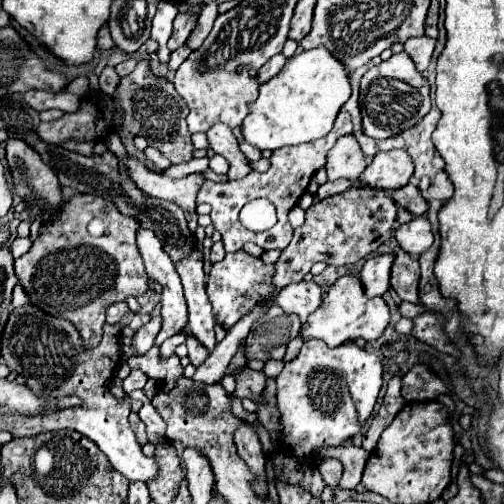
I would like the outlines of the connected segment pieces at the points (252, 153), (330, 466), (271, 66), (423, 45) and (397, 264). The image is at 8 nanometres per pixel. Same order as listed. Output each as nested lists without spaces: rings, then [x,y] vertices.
[[[236,127],[232,129],[234,136],[238,140],[240,150],[246,155],[246,157],[252,161],[258,161],[262,158],[261,151],[256,149],[255,147],[249,145],[246,141],[244,141],[241,134],[241,127]]]
[[[326,459],[326,483],[330,483],[330,487],[336,487],[340,475],[342,475],[342,463],[338,459]]]
[[[278,53],[278,55],[274,55],[262,69],[260,69],[260,83],[266,83],[268,79],[272,79],[282,67],[284,67],[284,63],[288,61],[288,57],[284,55],[284,53]]]
[[[412,37],[404,43],[404,51],[414,59],[418,71],[424,71],[432,59],[436,47],[436,39],[430,37]]]
[[[396,249],[396,259],[392,265],[392,289],[400,295],[402,301],[410,301],[414,305],[420,305],[418,297],[418,281],[420,281],[420,267],[418,261],[414,261],[406,251]]]

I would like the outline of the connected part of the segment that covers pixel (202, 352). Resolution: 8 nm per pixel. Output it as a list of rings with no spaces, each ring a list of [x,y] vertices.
[[[188,335],[188,339],[186,339],[186,347],[188,347],[188,357],[190,357],[190,361],[192,361],[196,367],[208,357],[208,349],[206,349],[198,339],[192,339],[190,335]]]

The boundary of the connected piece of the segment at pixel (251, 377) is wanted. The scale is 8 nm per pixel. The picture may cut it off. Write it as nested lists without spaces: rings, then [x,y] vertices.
[[[240,367],[234,371],[234,379],[236,379],[236,397],[250,397],[254,401],[258,401],[258,395],[262,393],[264,385],[266,385],[266,375],[262,371],[252,371],[250,367]]]

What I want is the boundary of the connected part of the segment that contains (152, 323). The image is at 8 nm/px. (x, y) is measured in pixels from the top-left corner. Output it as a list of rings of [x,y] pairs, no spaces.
[[[152,317],[146,325],[142,325],[134,337],[132,337],[132,349],[138,353],[138,355],[144,355],[152,345],[154,345],[154,339],[160,331],[160,317]]]

